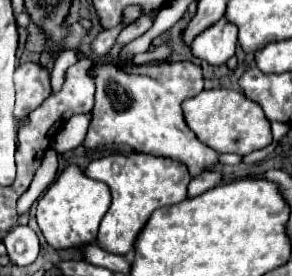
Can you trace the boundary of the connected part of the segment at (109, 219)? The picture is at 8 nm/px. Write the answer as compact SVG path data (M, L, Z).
M110 154L98 160L92 160L86 168L86 174L94 180L102 180L108 184L112 194L112 204L102 218L100 232L96 244L114 254L132 252L132 242L136 234L142 230L150 214L160 206L170 206L182 202L186 198L186 186L190 182L190 174L182 162L170 158L156 158L146 154Z

